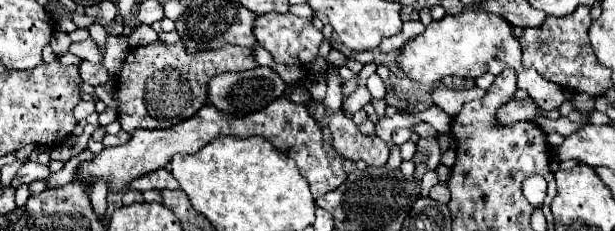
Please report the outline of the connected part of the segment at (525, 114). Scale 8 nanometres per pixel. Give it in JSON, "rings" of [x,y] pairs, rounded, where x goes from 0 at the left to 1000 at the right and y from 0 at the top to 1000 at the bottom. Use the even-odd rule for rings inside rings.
{"rings":[[[857,420],[857,429],[831,429],[824,455],[818,455],[808,481],[808,524],[815,541],[831,541],[831,532],[841,532],[841,524],[867,524],[880,489],[883,489],[883,472],[863,420]]]}

